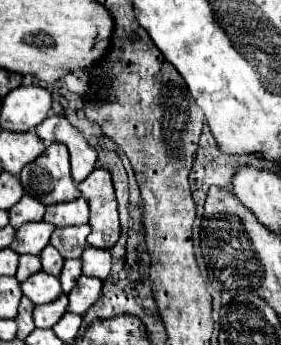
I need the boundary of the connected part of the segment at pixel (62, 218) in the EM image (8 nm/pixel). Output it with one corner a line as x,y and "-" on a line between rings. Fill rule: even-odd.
83,197
69,201
69,203
57,203
49,205
45,213
45,221
55,227
67,227
67,225
83,225
89,221
89,205

